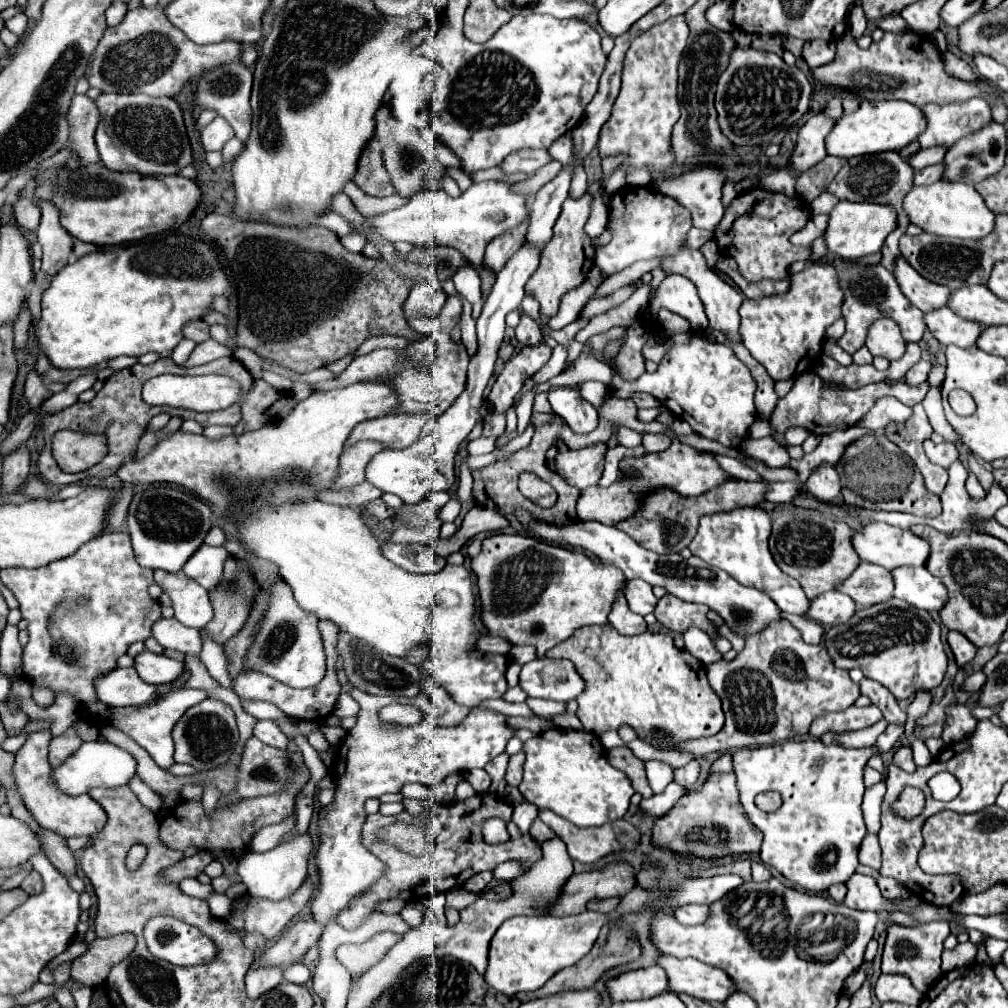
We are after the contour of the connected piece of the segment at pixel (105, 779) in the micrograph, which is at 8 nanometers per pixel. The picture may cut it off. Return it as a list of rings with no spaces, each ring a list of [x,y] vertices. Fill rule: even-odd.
[[[83,742],[75,754],[71,754],[61,766],[51,770],[51,780],[59,792],[67,796],[79,796],[79,794],[87,794],[91,788],[97,786],[115,788],[127,784],[129,778],[135,774],[135,766],[137,766],[135,758],[129,752],[109,742]]]

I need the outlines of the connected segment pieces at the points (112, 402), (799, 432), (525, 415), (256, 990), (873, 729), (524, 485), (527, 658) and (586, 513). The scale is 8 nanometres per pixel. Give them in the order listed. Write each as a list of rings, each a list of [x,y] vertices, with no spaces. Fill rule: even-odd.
[[[161,358],[149,366],[143,366],[143,364],[135,364],[131,368],[125,368],[125,370],[119,370],[119,372],[113,372],[109,376],[109,380],[103,384],[103,388],[97,392],[97,396],[91,400],[91,402],[75,402],[73,406],[57,412],[57,414],[51,414],[51,416],[45,416],[43,422],[41,422],[41,428],[43,428],[43,440],[45,440],[45,446],[41,450],[41,456],[39,456],[39,470],[41,470],[41,476],[43,480],[47,480],[47,483],[55,486],[65,486],[73,484],[73,482],[79,482],[83,478],[87,478],[87,474],[95,480],[101,480],[101,478],[107,478],[111,474],[117,472],[119,464],[123,464],[123,460],[133,452],[133,448],[137,446],[141,434],[145,432],[149,420],[159,414],[159,412],[169,412],[171,416],[185,416],[193,420],[197,420],[201,426],[211,426],[211,424],[223,424],[223,426],[235,426],[239,420],[241,420],[241,404],[233,404],[225,410],[219,410],[219,412],[187,412],[187,410],[181,410],[181,408],[165,408],[165,406],[149,406],[147,402],[143,402],[141,398],[141,388],[143,384],[151,378],[151,376],[159,376],[159,374],[225,374],[229,378],[235,378],[241,386],[241,394],[247,394],[247,390],[251,388],[253,384],[253,376],[249,374],[249,370],[235,358],[219,358],[219,360],[213,360],[213,362],[207,362],[203,366],[195,366],[195,368],[183,368],[183,366],[177,366],[171,358]],[[91,404],[101,404],[103,408],[91,408]],[[57,430],[73,430],[73,432],[101,432],[105,438],[107,438],[107,446],[109,446],[109,452],[105,454],[105,458],[95,464],[90,469],[74,473],[67,474],[60,470],[55,461],[51,450],[51,439],[53,434]]]
[[[787,428],[787,432],[785,432],[785,440],[787,440],[787,444],[791,444],[791,446],[802,445],[803,440],[809,436],[809,432],[805,430],[805,428]]]
[[[523,392],[523,400],[521,400],[519,408],[517,408],[517,430],[519,430],[519,434],[525,430],[525,426],[531,420],[531,404],[533,404],[531,394]]]
[[[259,966],[251,968],[245,976],[245,990],[251,1000],[259,998],[263,992],[275,988],[283,982],[283,968],[281,966]]]
[[[882,718],[876,724],[857,731],[848,731],[836,734],[832,731],[824,734],[820,739],[824,744],[832,744],[836,741],[847,748],[862,748],[872,746],[877,738],[886,730],[888,723]]]
[[[523,472],[520,475],[518,487],[525,498],[541,508],[551,508],[551,504],[555,504],[557,500],[557,492],[553,490],[553,486],[545,484],[539,476],[531,472]]]
[[[513,646],[509,652],[509,660],[517,662],[519,666],[531,662],[535,658],[535,648],[527,648],[527,646]]]
[[[679,438],[671,440],[671,446],[657,454],[645,454],[639,458],[623,458],[619,462],[619,478],[607,486],[589,486],[581,490],[581,496],[577,500],[577,514],[579,518],[597,520],[603,524],[619,524],[621,520],[627,520],[635,516],[635,512],[643,506],[643,500],[657,490],[669,488],[675,490],[681,496],[699,496],[705,494],[725,482],[735,480],[731,474],[727,474],[719,462],[715,460],[715,452],[697,450],[689,444],[683,444]]]

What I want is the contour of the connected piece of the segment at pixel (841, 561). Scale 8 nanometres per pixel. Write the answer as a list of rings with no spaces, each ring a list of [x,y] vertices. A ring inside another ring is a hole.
[[[793,504],[777,506],[773,516],[773,532],[769,538],[773,560],[787,576],[793,576],[801,584],[807,598],[833,590],[835,584],[845,580],[859,564],[859,556],[851,548],[851,532],[855,530],[847,522],[831,520],[831,516],[823,514],[821,510]]]

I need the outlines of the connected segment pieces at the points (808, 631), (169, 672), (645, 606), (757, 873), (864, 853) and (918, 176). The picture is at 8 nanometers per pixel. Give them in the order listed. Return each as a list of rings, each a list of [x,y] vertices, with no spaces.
[[[783,613],[782,617],[789,620],[801,633],[803,640],[808,644],[820,644],[825,630],[823,626],[807,617],[795,616],[793,614]]]
[[[143,650],[141,654],[135,656],[135,670],[139,678],[147,684],[169,684],[181,676],[181,672],[185,670],[185,664],[173,658],[167,658],[165,654]]]
[[[627,580],[625,598],[627,598],[631,612],[641,614],[641,616],[651,614],[657,604],[657,598],[653,596],[653,588],[643,580]]]
[[[759,861],[751,862],[751,875],[754,881],[766,881],[772,877],[771,872]]]
[[[867,834],[861,842],[861,850],[859,850],[859,862],[865,866],[871,866],[873,870],[881,868],[881,848],[877,842],[877,836]]]
[[[939,162],[939,164],[931,164],[931,166],[925,166],[923,170],[917,170],[915,176],[913,176],[913,184],[933,184],[935,180],[941,178],[941,172],[945,170],[945,164]]]

